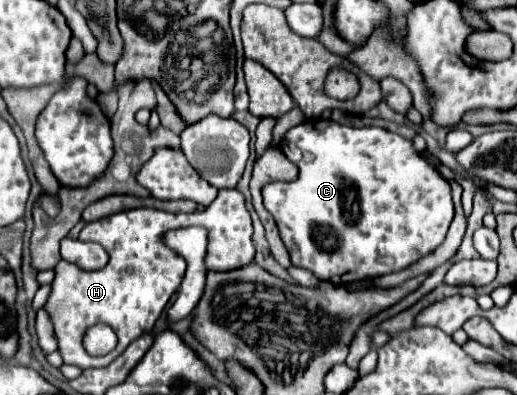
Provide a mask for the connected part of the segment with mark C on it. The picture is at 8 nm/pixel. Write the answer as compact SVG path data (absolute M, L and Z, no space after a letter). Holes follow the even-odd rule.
M318 118L318 120L306 120L306 122L290 128L286 132L286 136L282 138L282 142L280 142L280 150L288 156L288 160L292 160L298 166L300 172L298 172L298 178L292 180L292 182L270 182L270 184L266 184L262 188L264 208L274 216L274 220L278 224L278 230L280 230L280 236L282 236L282 242L284 242L288 254L290 254L292 264L298 266L298 268L310 270L316 278L332 282L332 284L338 284L338 286L346 286L346 284L352 284L352 282L362 280L362 278L378 278L378 276L390 274L390 272L398 272L398 270L414 264L416 260L420 260L428 252L432 252L446 238L446 232L448 232L448 228L452 224L452 218L454 218L450 184L438 174L436 168L432 168L412 148L412 144L406 138L396 136L392 132L386 132L382 128L352 128L352 126L336 124L332 120ZM304 154L312 154L312 160L304 162Z

